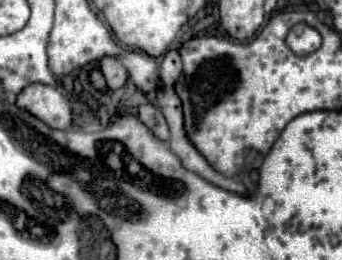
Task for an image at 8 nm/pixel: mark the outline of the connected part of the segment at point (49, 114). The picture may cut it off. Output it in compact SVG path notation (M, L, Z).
M47 84L25 86L17 96L17 106L59 130L65 130L73 124L73 112L67 98L57 88Z

